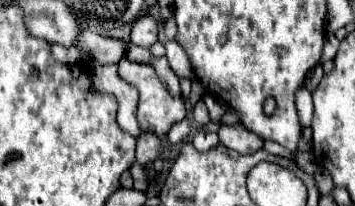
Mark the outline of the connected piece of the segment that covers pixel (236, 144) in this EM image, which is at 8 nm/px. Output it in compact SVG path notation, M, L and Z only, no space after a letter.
M239 123L237 125L221 125L217 135L219 135L221 145L225 145L225 147L241 153L241 155L255 153L263 147L263 139Z

